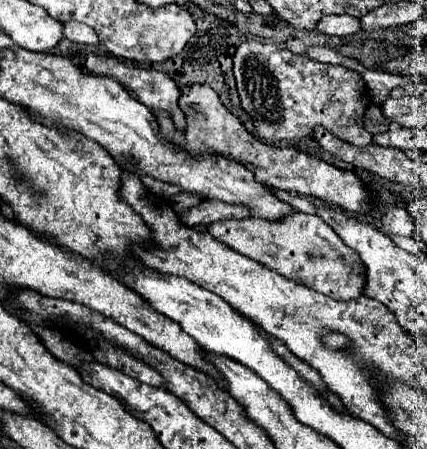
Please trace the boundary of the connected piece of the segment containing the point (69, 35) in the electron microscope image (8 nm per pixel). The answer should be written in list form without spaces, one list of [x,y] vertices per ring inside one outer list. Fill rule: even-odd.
[[[70,21],[64,25],[64,37],[76,43],[86,43],[86,45],[98,45],[98,35],[92,31],[88,25]]]

